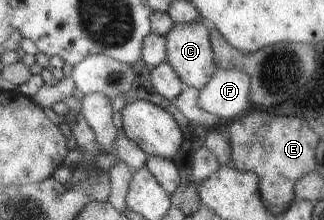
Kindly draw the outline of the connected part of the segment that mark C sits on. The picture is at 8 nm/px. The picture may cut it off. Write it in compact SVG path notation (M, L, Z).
M205 21L175 24L166 36L167 62L186 85L201 90L208 85L220 68L215 58L211 40L211 26Z

